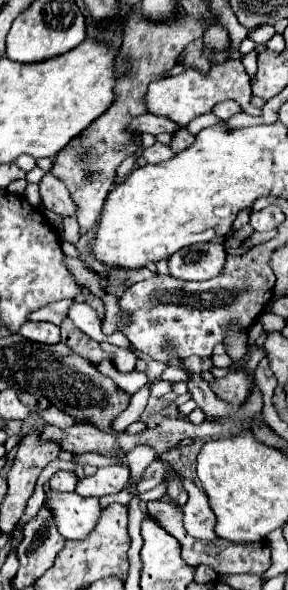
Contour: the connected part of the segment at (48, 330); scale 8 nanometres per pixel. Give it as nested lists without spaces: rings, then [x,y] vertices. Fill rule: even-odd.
[[[28,322],[20,328],[20,334],[28,340],[42,342],[42,344],[58,344],[60,342],[60,328],[50,322]]]

